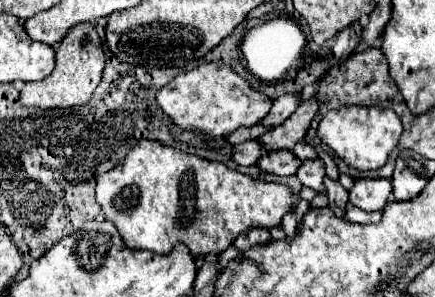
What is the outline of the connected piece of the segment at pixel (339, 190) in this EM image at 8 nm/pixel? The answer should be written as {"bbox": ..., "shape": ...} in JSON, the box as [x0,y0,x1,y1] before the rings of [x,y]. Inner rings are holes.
{"bbox":[325,178,347,218],"shape":[[[325,178],[325,194],[329,198],[329,210],[337,216],[337,218],[343,218],[345,216],[345,206],[347,206],[347,192],[345,188],[331,180],[331,178]]]}

